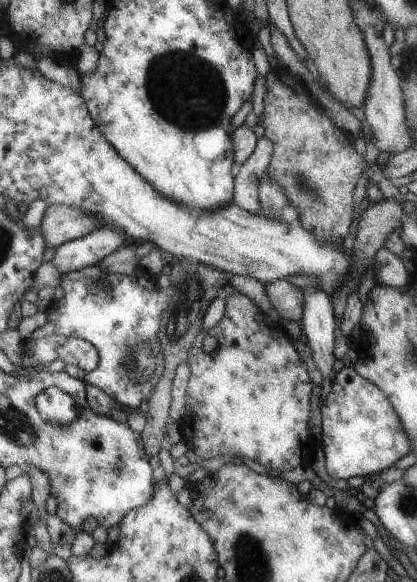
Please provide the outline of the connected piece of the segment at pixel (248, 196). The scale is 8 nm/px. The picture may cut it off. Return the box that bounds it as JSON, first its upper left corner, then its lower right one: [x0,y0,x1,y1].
[231,136,272,213]

